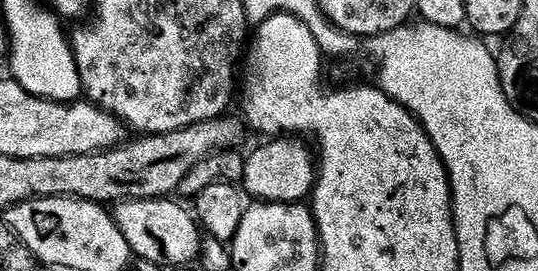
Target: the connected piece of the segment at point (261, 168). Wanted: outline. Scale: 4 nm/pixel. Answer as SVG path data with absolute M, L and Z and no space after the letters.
M282 135L264 142L246 157L243 190L255 200L276 203L305 202L313 194L316 180L316 157L310 154L305 140L294 135Z

